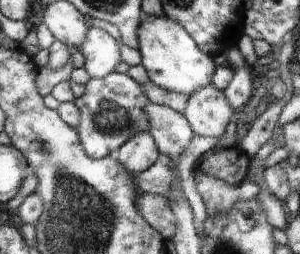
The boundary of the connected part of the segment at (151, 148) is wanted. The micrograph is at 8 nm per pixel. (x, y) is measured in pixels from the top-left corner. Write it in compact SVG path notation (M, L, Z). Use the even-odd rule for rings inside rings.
M148 131L133 135L118 150L118 161L134 174L140 174L150 168L159 156L155 140Z

